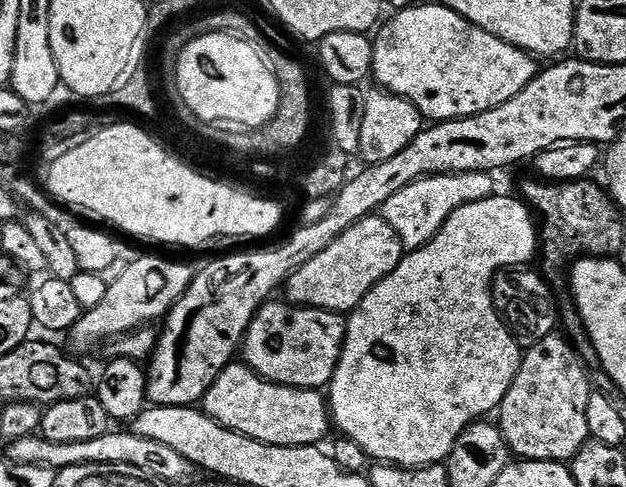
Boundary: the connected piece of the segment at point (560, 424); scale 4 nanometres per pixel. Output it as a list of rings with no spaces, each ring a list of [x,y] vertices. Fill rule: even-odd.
[[[565,336],[545,337],[523,352],[516,379],[512,379],[508,395],[504,395],[496,410],[496,424],[515,458],[573,462],[574,456],[590,440],[588,399],[592,386],[586,376],[586,366]]]

